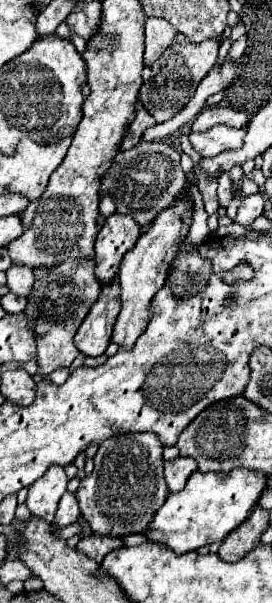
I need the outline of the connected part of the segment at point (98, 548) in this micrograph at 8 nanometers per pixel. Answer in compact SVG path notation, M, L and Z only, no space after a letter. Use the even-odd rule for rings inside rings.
M90 535L90 537L82 537L80 543L76 545L76 549L84 551L90 559L94 559L96 563L100 563L104 559L106 553L124 547L124 543L118 537L100 537L100 535Z

